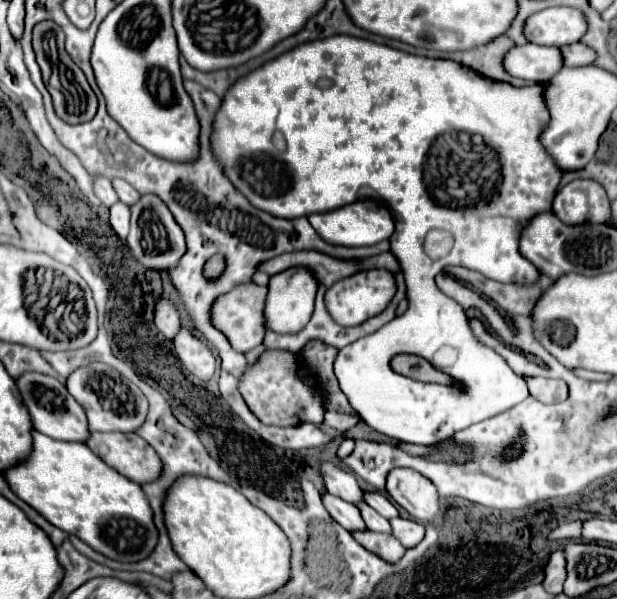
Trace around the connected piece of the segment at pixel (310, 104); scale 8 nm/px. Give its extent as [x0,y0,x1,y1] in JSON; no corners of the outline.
[213,36,563,446]

